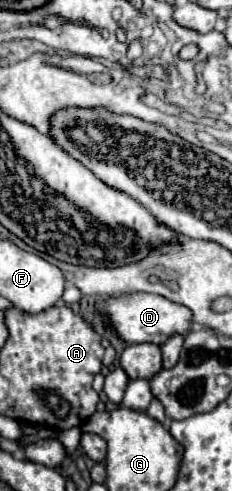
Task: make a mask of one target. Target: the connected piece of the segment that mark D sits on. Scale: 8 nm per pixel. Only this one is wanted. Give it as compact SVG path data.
M133 294L133 296L117 296L105 298L97 302L97 310L109 316L109 322L115 326L117 334L127 344L137 342L151 342L151 344L165 344L173 334L187 336L193 322L193 312L187 306L175 304L157 294Z

